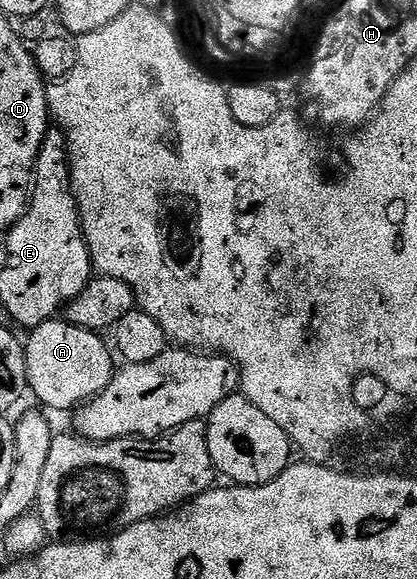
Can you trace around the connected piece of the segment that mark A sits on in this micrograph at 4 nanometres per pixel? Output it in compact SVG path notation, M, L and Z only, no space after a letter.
M54 318L44 320L39 327L32 329L28 336L29 341L26 339L23 344L27 378L29 379L27 388L30 393L34 392L47 407L58 408L61 412L67 411L68 408L76 410L86 400L92 400L93 397L98 396L113 381L115 375L113 360L115 361L115 356L110 345L106 341L105 345L98 333L75 326L64 318Z

